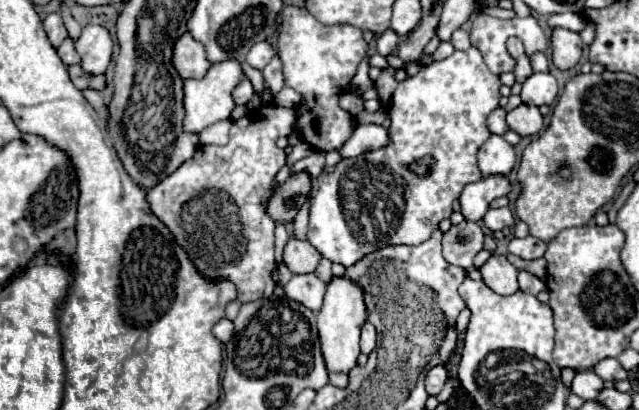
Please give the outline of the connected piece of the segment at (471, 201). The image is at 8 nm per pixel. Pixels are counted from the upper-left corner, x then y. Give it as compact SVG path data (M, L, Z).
M504 174L486 176L486 178L480 178L478 182L466 184L460 194L462 216L472 222L482 220L484 212L488 210L488 204L496 198L506 196L510 190L512 190L512 184Z

